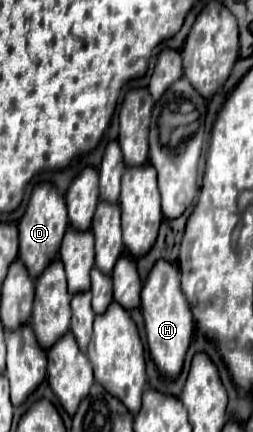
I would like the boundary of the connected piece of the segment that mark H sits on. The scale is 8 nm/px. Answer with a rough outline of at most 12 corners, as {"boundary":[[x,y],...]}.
{"boundary":[[157,260],[141,290],[147,344],[177,378],[195,330],[179,268]]}

